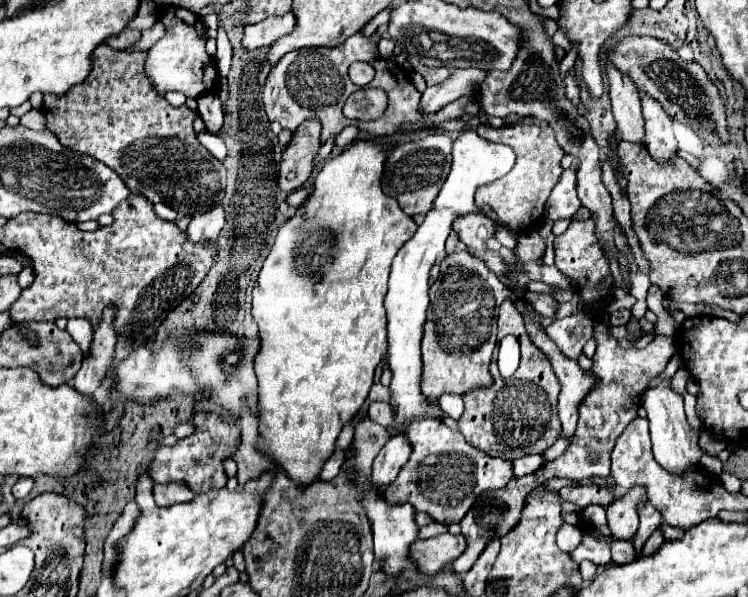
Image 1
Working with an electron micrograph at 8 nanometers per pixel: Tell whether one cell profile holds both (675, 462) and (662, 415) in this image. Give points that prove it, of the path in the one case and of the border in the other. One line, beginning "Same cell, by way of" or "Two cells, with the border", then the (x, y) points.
Same cell, by way of (664, 443)

